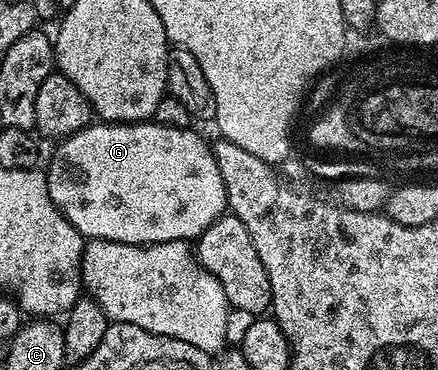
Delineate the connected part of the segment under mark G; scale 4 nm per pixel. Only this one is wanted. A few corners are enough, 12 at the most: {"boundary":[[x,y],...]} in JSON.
{"boundary":[[93,122],[46,164],[88,240],[195,241],[228,207],[191,127]]}

